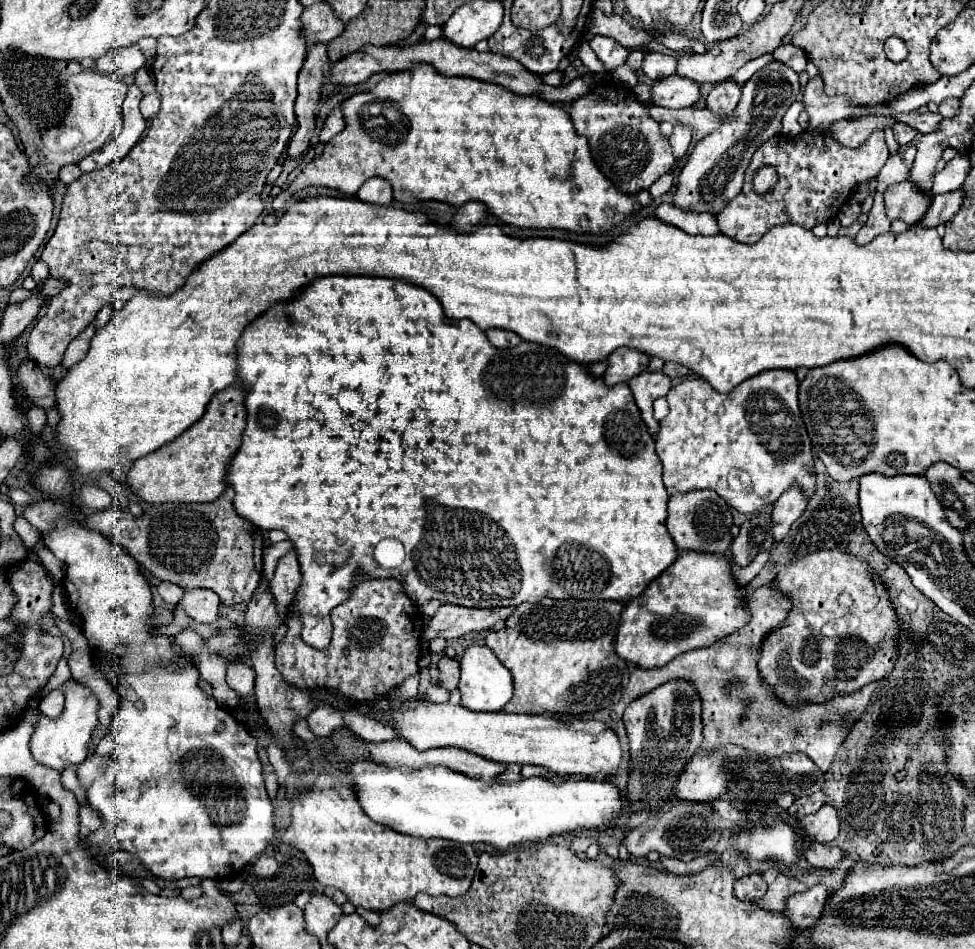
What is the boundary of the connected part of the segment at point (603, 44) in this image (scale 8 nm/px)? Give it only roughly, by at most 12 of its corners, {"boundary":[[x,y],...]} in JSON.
{"boundary":[[600,35],[590,41],[606,73],[624,65],[630,49]]}

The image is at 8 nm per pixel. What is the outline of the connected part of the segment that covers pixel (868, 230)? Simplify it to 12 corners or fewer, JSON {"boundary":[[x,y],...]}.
{"boundary":[[876,191],[866,225],[854,241],[870,243],[874,237],[890,231],[882,193]]}

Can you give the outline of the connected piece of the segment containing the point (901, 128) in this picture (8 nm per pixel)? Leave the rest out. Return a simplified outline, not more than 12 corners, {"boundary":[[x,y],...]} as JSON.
{"boundary":[[896,123],[894,137],[900,147],[910,145],[918,135],[916,129]]}

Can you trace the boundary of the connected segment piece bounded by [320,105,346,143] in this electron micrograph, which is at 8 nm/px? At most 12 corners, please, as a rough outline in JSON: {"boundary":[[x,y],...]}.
{"boundary":[[336,105],[324,121],[320,143],[344,129],[342,107]]}

